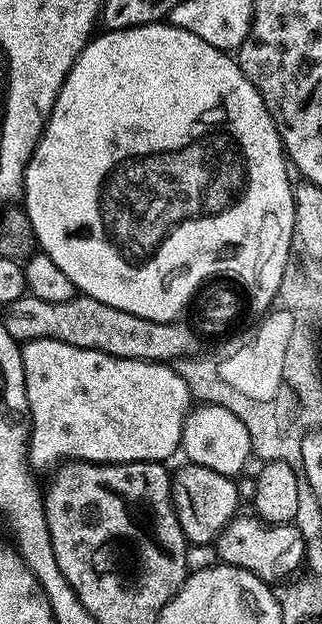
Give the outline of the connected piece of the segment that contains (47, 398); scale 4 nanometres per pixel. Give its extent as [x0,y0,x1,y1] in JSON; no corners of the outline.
[22,338,192,470]

